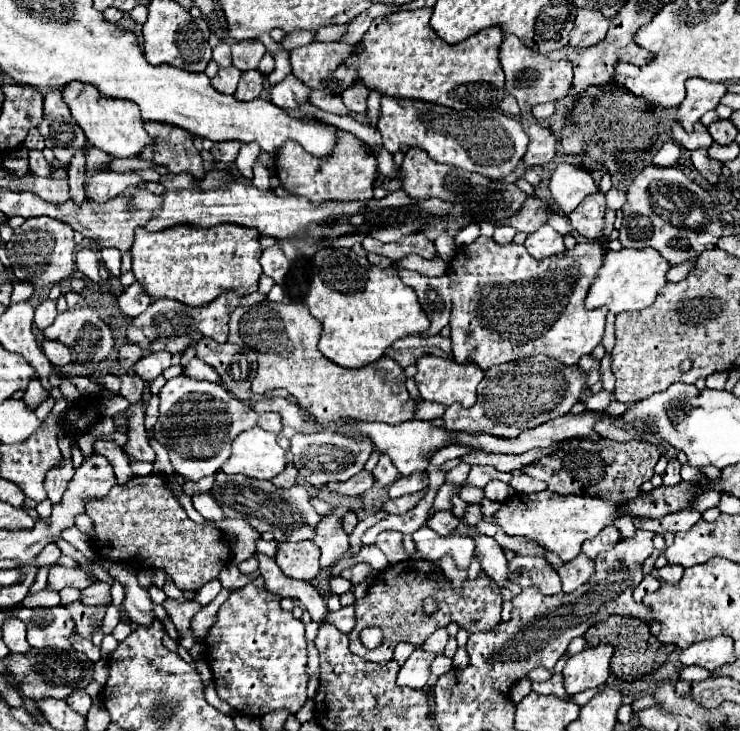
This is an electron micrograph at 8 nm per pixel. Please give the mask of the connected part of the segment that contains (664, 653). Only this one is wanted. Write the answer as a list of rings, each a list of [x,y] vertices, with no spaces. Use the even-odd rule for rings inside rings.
[[[611,615],[609,619],[593,625],[587,629],[585,633],[587,643],[593,645],[601,645],[601,643],[609,643],[615,647],[615,653],[611,657],[611,671],[615,673],[615,677],[619,679],[639,679],[651,671],[655,671],[659,665],[663,665],[667,661],[667,657],[677,649],[675,645],[663,645],[655,635],[651,635],[649,625],[641,619],[631,619],[631,617],[619,617],[619,615]]]

